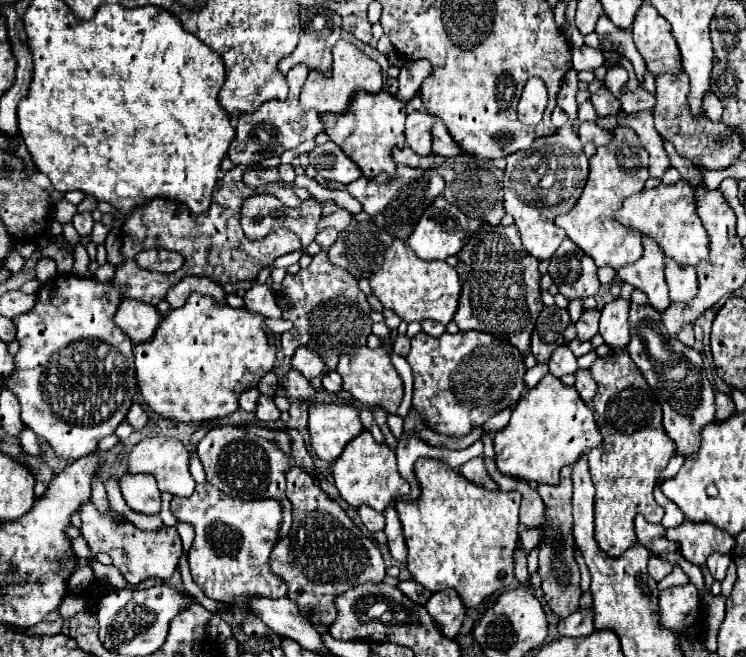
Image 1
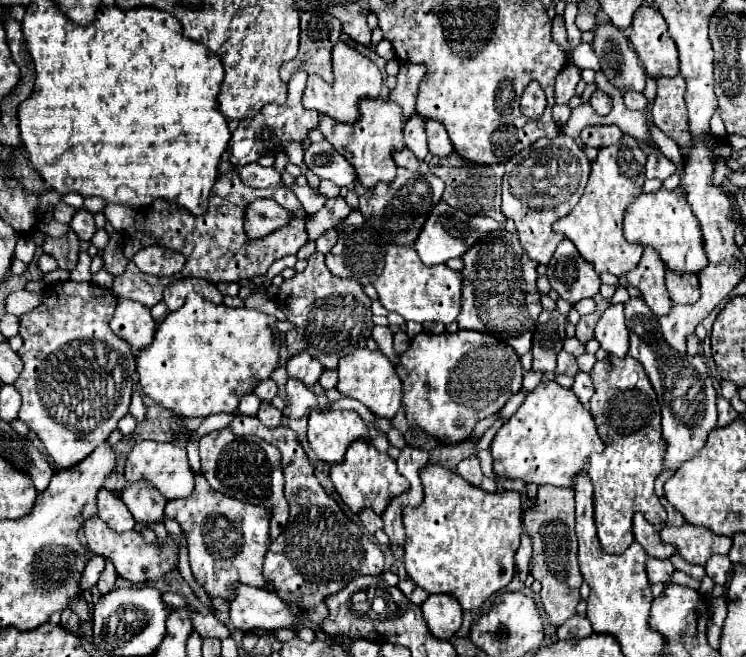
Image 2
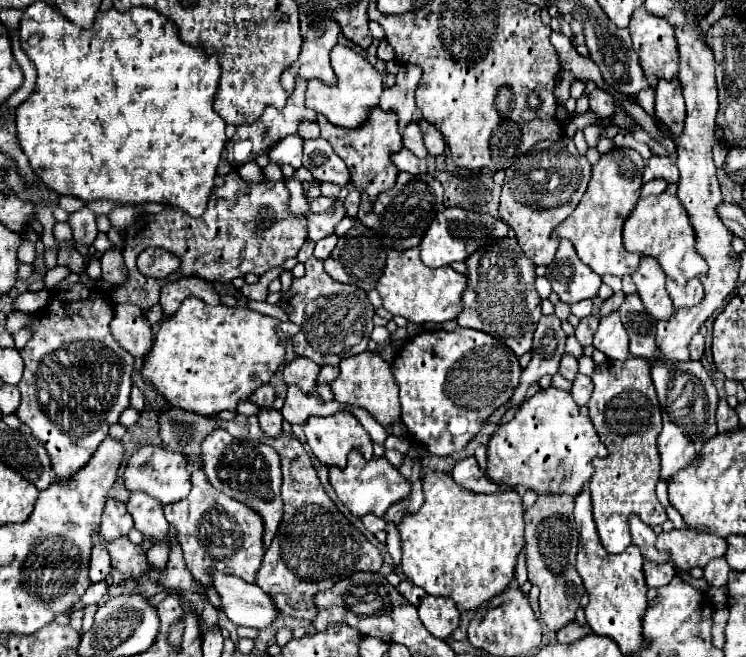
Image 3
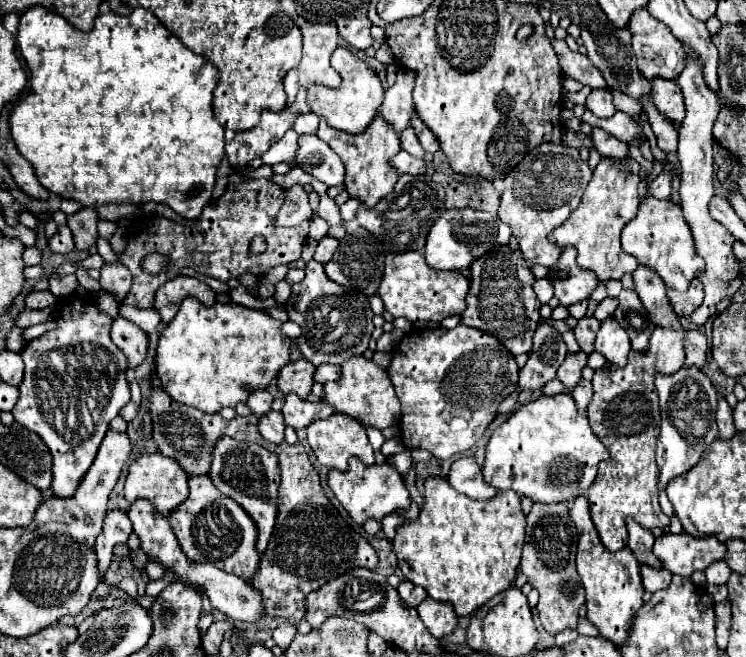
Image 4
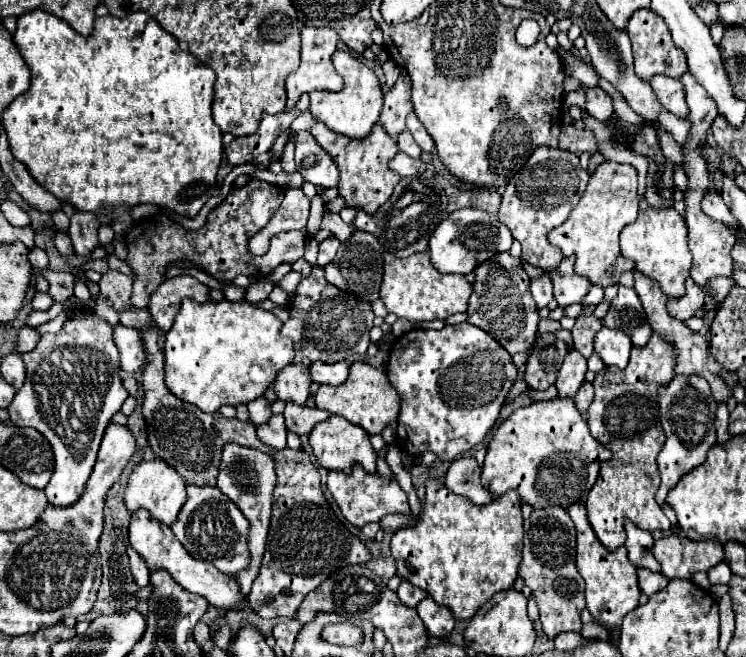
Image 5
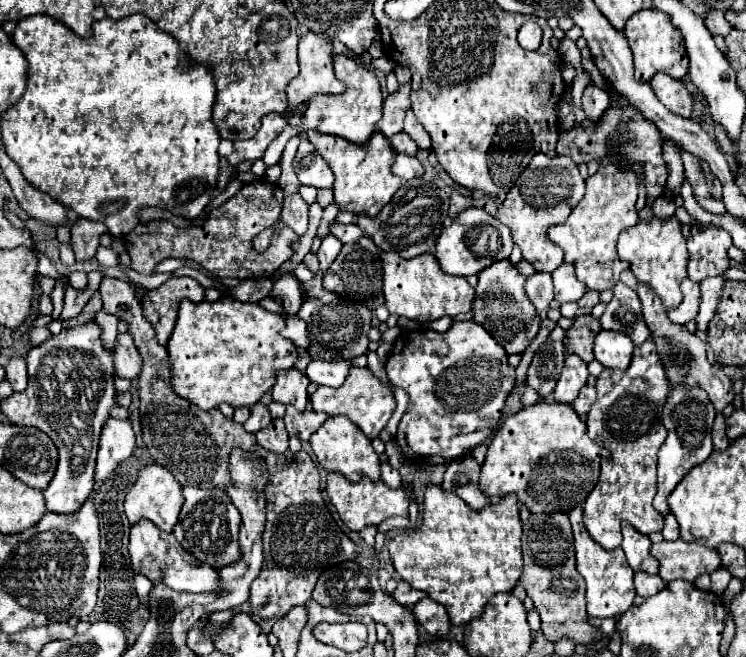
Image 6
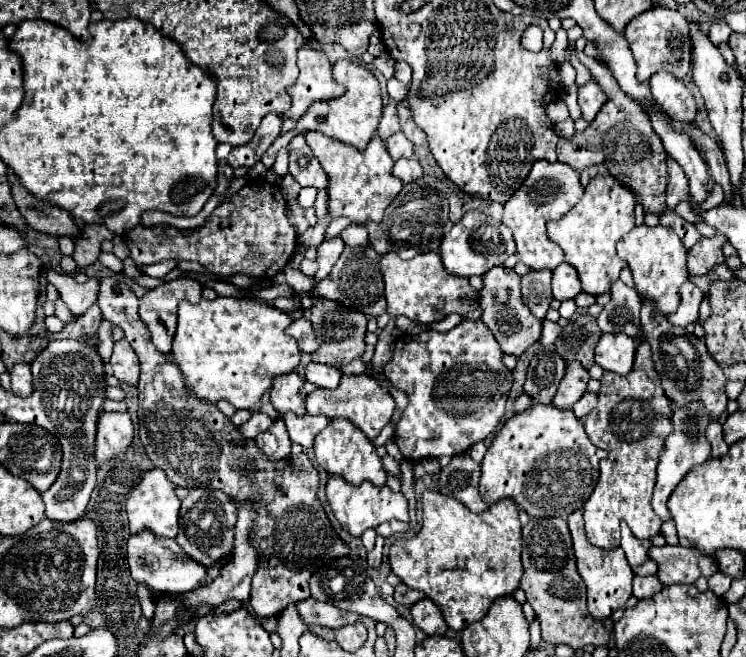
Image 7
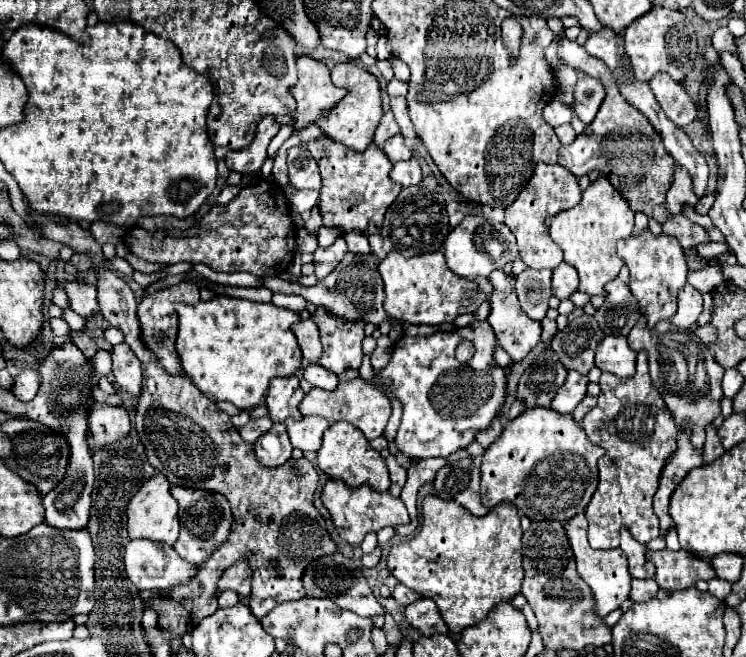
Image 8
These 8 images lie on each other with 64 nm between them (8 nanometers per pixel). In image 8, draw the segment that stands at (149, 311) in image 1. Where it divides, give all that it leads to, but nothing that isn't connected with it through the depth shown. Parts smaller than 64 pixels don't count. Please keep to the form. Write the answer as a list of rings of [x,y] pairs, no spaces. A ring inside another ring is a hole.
[[[126,342],[116,344],[112,350],[112,372],[116,376],[116,384],[126,392],[138,396],[142,388],[142,372],[140,360],[134,356]]]

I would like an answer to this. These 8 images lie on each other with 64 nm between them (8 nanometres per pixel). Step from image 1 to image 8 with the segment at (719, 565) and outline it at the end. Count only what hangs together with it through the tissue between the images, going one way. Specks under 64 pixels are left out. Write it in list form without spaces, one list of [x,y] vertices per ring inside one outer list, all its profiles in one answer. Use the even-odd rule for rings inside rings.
[[[712,578],[708,580],[708,592],[712,592],[712,596],[724,600],[728,594],[730,594],[730,582],[728,580],[722,580],[722,578]]]

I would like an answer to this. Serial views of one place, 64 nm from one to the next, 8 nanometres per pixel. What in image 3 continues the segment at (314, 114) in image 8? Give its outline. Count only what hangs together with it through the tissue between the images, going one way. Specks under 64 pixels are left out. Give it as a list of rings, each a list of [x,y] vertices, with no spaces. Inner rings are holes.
[[[306,16],[300,20],[302,28],[302,52],[298,60],[282,72],[282,86],[290,94],[298,78],[312,80],[318,78],[326,84],[336,84],[334,70],[330,66],[330,50],[334,48],[340,26],[336,20]]]

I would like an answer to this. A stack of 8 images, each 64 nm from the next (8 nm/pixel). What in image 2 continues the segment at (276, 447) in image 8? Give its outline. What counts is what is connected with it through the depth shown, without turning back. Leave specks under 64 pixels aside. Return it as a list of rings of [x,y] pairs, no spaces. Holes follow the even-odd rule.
[[[262,402],[256,416],[258,416],[258,420],[260,420],[264,426],[268,426],[268,428],[280,426],[280,420],[282,420],[282,412],[280,412],[278,408],[274,408],[270,402]]]

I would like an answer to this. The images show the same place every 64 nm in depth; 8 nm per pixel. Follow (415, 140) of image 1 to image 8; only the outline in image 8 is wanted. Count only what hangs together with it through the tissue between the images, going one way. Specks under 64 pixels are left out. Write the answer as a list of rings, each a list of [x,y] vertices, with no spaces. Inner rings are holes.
[[[396,134],[390,140],[386,140],[384,144],[384,152],[392,162],[400,162],[400,160],[408,160],[412,158],[412,150],[404,144],[404,136]]]

